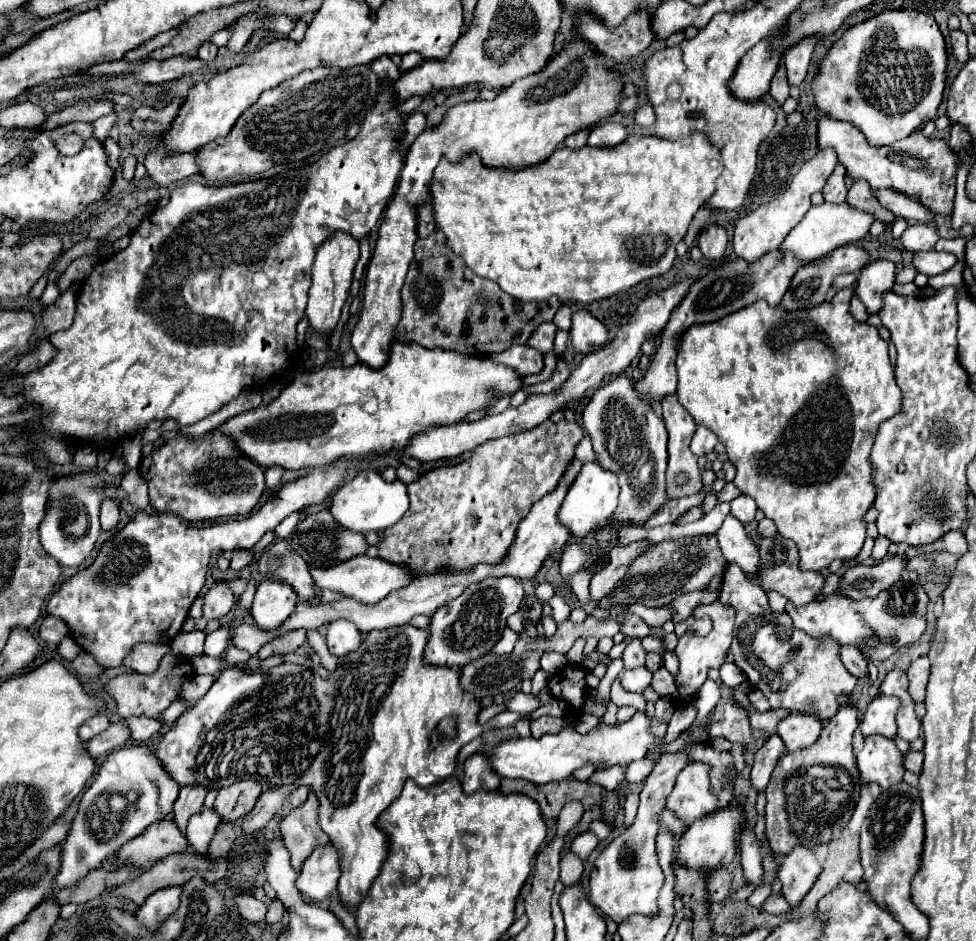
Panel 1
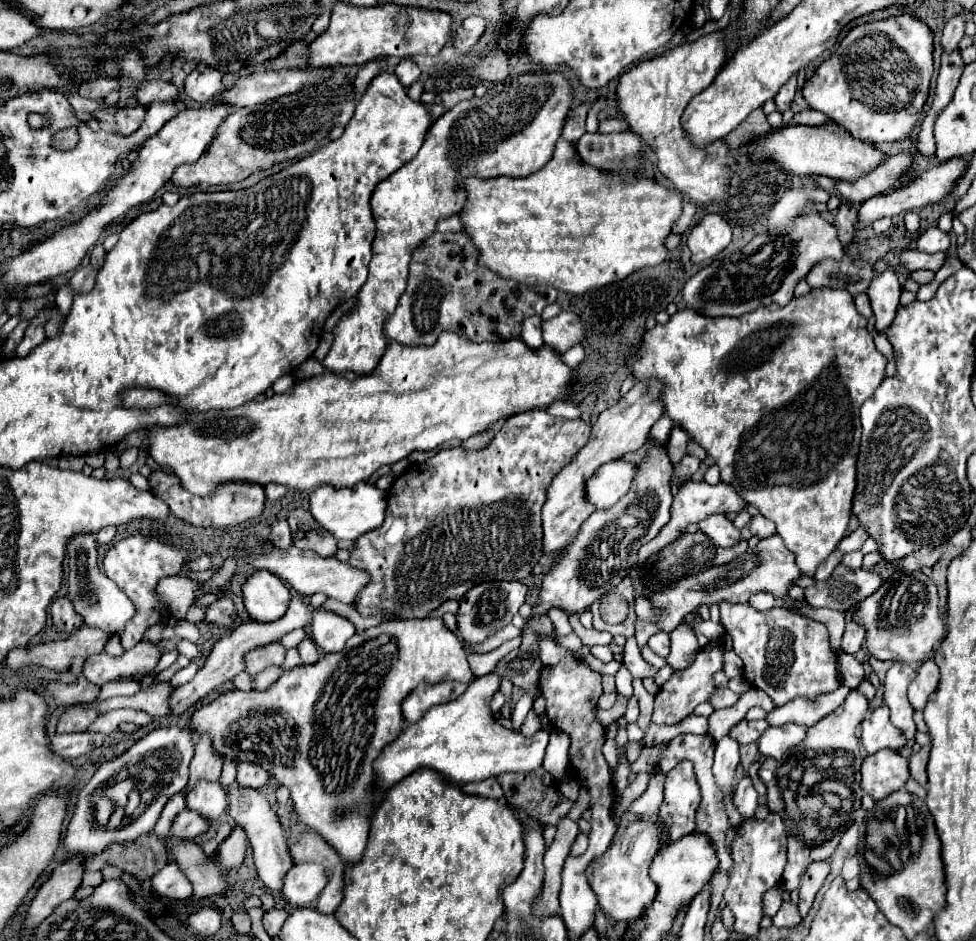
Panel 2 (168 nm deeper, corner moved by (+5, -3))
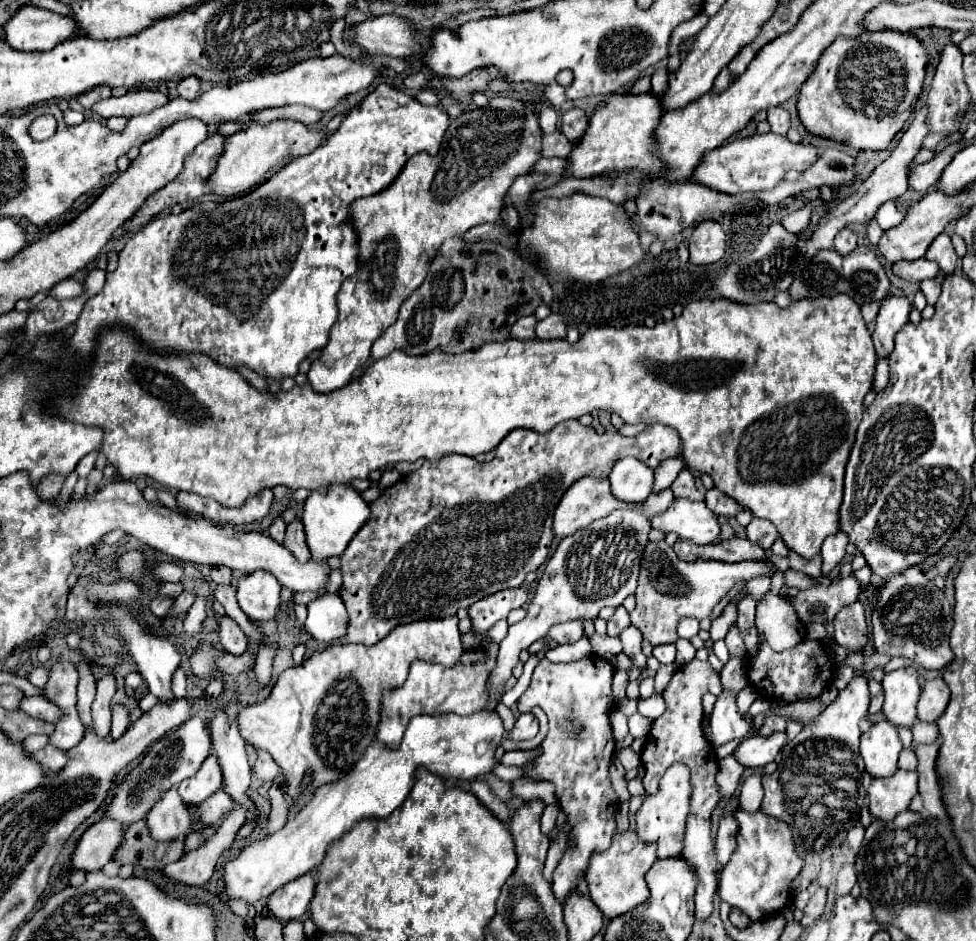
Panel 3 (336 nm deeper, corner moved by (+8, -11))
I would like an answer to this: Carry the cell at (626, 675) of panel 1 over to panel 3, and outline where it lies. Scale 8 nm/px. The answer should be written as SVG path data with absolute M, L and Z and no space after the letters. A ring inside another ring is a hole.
M630 625L630 627L626 627L622 633L620 633L620 641L622 641L622 651L632 659L632 663L636 665L636 667L646 667L646 657L644 657L644 653L642 653L642 647L640 647L640 643L642 643L642 633L634 627L634 625Z

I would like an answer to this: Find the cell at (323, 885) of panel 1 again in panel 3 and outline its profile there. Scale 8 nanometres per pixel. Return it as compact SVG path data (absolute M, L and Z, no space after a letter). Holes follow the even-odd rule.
M310 873L286 883L274 895L268 897L268 911L282 923L302 917L308 911L308 905L314 897L316 881Z

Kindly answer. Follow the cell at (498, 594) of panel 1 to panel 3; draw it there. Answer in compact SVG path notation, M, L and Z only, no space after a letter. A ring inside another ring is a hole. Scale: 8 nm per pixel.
M518 587L518 589L504 589L504 591L498 591L494 595L488 595L480 601L476 601L470 607L472 627L478 631L490 629L496 621L506 619L512 609L522 607L526 603L526 599L528 599L526 591L522 587Z

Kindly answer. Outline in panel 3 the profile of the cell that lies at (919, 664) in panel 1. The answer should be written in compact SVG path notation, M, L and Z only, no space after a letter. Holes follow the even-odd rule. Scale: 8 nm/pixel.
M942 677L926 681L918 701L918 719L926 723L936 723L938 717L946 711L948 701L950 701L950 689Z

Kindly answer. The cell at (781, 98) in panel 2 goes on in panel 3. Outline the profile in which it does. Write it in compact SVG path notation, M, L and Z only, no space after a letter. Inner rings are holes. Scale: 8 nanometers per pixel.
M772 107L768 109L768 119L766 119L772 127L772 133L778 133L778 135L786 135L788 129L790 129L790 115L786 109L782 107Z

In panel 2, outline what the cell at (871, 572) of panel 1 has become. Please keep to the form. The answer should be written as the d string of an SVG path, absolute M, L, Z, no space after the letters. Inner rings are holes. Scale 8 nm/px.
M835 567L827 581L817 581L813 587L805 589L805 601L819 609L835 609L849 611L853 605L873 595L881 587L881 577L873 569L855 569L849 571L845 567Z

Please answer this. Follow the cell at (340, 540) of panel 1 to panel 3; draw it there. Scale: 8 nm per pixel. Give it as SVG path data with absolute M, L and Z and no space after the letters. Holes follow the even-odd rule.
M298 519L288 525L284 545L290 549L290 553L292 553L300 563L306 563L306 561L310 559L310 549L308 549L308 545L306 545L304 527L302 527L302 523L300 523Z

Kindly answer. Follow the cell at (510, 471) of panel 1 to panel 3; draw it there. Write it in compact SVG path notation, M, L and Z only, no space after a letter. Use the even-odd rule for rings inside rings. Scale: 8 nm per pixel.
M568 419L566 423L558 423L554 425L550 431L546 433L538 433L538 431L530 431L530 429L514 429L506 435L506 439L502 439L502 443L496 447L496 457L490 463L478 463L474 457L468 455L446 455L438 461L424 461L424 465L410 473L404 475L396 485L388 487L382 491L382 495L370 503L370 519L364 523L362 531L358 531L358 535L354 535L354 539L350 541L350 547L346 547L346 551L342 553L342 587L340 587L340 597L348 609L350 621L348 621L348 631L346 631L346 639L342 639L342 643L362 643L362 645L374 645L380 639L384 639L396 625L402 623L412 623L418 619L442 619L442 617L450 617L456 615L458 609L462 607L470 607L472 603L480 601L486 595L492 595L496 591L502 589L510 589L510 587L520 587L526 573L528 571L536 571L550 553L550 545L554 539L554 531L552 531L552 519L554 519L554 509L560 503L562 495L566 493L566 489L582 479L582 477L598 477L598 479L606 479L614 467L616 461L620 461L622 457L636 457L640 461L644 461L648 467L656 469L662 461L670 459L670 457L678 457L682 453L682 443L678 439L678 433L672 427L666 427L662 423L654 423L648 425L642 433L638 433L636 437L622 437L618 433L596 433L592 427L584 427L580 425L576 419Z

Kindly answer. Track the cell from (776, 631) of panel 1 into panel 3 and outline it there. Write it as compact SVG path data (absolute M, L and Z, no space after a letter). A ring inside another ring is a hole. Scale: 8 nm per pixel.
M760 639L760 649L754 655L754 659L748 661L748 677L754 683L754 687L764 693L770 699L784 699L786 703L794 703L806 697L818 697L826 685L830 683L834 671L832 663L828 659L828 653L824 651L820 641L802 641L794 649L776 653Z

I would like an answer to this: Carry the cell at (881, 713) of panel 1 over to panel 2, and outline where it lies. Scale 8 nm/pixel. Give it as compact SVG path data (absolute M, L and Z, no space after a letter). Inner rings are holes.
M877 707L871 711L869 717L863 719L861 723L861 743L867 753L875 753L879 749L893 749L899 751L907 739L897 731L897 727L889 721L889 709Z

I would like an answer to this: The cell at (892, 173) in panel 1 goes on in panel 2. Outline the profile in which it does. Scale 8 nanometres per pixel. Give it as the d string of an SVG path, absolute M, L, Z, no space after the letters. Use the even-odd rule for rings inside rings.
M827 121L815 127L787 125L783 129L777 129L771 135L761 137L757 141L753 159L775 159L789 175L797 175L797 177L825 175L831 179L845 179L853 183L861 175L865 175L865 171L871 171L873 167L881 165L881 161L887 159L887 153L877 149L875 145L853 139L839 123Z

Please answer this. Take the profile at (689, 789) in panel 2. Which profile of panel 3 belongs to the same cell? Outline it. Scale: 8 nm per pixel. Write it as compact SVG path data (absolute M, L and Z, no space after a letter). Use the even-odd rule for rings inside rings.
M674 763L668 767L664 777L660 779L660 789L656 795L648 795L642 807L636 813L636 833L644 843L656 843L658 859L678 857L684 843L686 815L690 807L690 771L682 763Z

